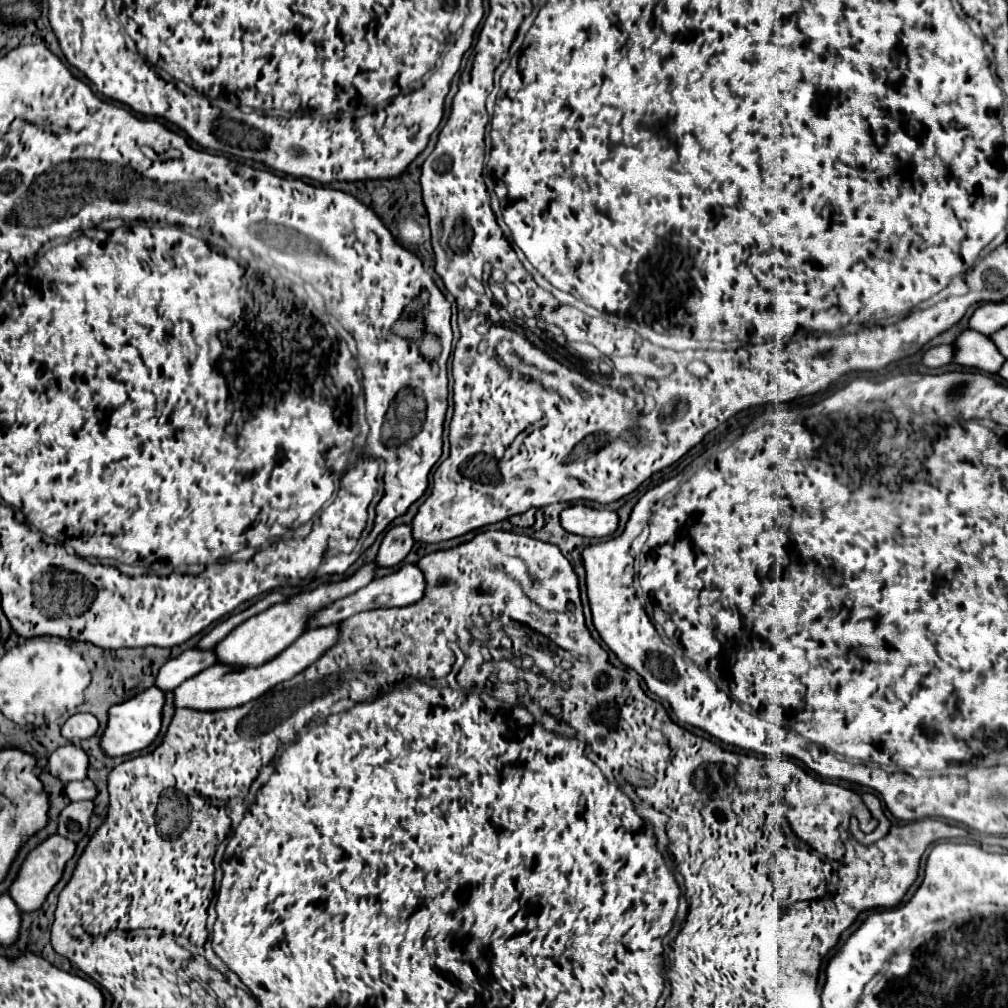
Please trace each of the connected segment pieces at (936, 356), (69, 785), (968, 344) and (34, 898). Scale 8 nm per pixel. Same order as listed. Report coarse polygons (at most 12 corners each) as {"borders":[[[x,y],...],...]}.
{"borders":[[[934,346],[924,352],[926,368],[940,368],[952,360],[952,346]],[[92,780],[64,784],[70,800],[92,800],[96,786]],[[964,330],[954,342],[954,362],[996,374],[1004,356],[988,336]],[[52,834],[26,856],[10,896],[34,912],[76,844]]]}

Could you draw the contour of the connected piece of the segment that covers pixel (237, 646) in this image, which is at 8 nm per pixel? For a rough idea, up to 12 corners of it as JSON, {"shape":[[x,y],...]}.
{"shape":[[362,566],[338,584],[242,622],[216,644],[228,666],[262,666],[306,630],[308,618],[374,578]]}

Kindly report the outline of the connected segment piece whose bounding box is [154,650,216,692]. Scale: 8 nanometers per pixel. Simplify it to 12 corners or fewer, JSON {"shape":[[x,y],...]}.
{"shape":[[186,650],[160,668],[154,684],[172,692],[216,664],[214,650]]}

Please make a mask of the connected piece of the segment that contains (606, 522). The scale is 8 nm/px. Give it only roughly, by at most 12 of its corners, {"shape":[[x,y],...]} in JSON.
{"shape":[[574,504],[560,524],[576,536],[604,538],[618,516],[606,508]]}

